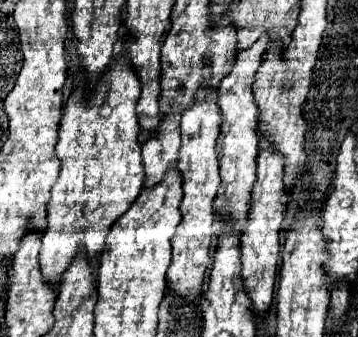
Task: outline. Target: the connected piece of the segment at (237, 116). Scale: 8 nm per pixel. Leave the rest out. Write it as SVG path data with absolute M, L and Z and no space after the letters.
M262 35L252 47L240 49L236 53L236 61L232 71L220 81L220 111L222 111L222 127L218 137L218 161L220 161L220 189L214 201L214 207L220 215L232 215L238 223L246 221L250 191L256 181L256 155L258 155L258 105L254 101L254 75L264 59L268 47L268 35Z

